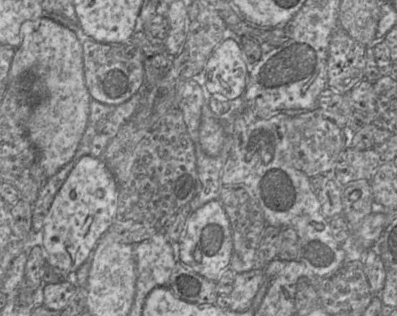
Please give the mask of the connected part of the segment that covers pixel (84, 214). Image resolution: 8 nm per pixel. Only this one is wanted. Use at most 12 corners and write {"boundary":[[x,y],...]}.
{"boundary":[[86,155],[44,221],[46,262],[75,273],[114,223],[119,188]]}

